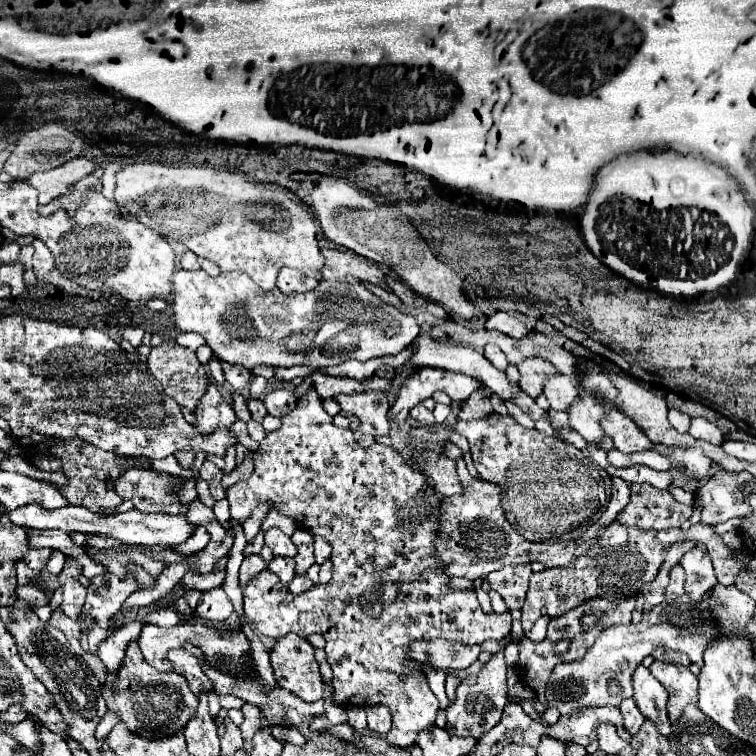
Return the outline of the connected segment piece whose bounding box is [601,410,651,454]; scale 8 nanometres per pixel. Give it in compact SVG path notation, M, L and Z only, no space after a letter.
M609 410L601 418L601 428L607 436L615 440L615 448L625 454L641 452L651 446L645 432L641 432L641 428L635 426L635 422L629 416L621 414L619 410Z

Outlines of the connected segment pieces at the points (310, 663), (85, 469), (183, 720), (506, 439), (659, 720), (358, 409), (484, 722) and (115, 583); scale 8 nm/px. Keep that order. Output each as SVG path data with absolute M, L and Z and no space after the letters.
M287 634L285 638L277 640L269 656L281 688L303 698L305 702L321 700L323 682L315 660L315 648L305 638Z
M47 438L39 444L33 444L25 450L25 460L43 472L61 472L67 478L67 484L59 488L63 498L71 506L85 506L91 512L99 514L115 514L115 508L123 502L121 496L115 492L113 482L131 466L127 464L127 456L117 456L113 452L105 452L81 438L71 440L57 440Z
M129 642L129 648L125 650L125 658L117 670L117 674L107 672L107 680L103 684L103 698L107 702L107 708L119 716L121 722L125 722L127 730L133 730L135 736L147 738L147 740L159 740L173 736L175 732L183 730L187 722L193 718L197 710L197 696L191 692L189 682L181 674L167 674L151 668L137 642Z
M491 414L483 420L457 420L455 430L469 440L479 476L501 488L501 506L509 524L529 540L545 542L563 538L565 534L583 528L589 522L589 516L593 518L607 498L603 470L595 466L587 450L577 450L573 444L565 444L559 438L547 438L537 430L525 430L509 414Z
M639 666L633 674L633 688L635 688L635 704L645 718L653 720L657 724L657 730L663 736L671 734L671 722L667 718L667 690L661 686L657 678L645 668Z
M359 392L351 396L337 396L343 412L353 414L361 422L361 432L371 436L387 436L391 432L391 422L387 418L389 404L383 392Z
M503 652L493 654L493 658L481 668L477 680L473 684L459 684L457 698L447 712L447 732L453 736L473 736L479 738L481 734L489 732L501 718L507 700L507 664Z
M103 572L91 578L91 584L87 586L87 600L81 610L89 630L89 638L95 638L99 642L107 638L111 618L121 610L123 602L135 590L139 590L139 584L131 574L119 578L111 572Z

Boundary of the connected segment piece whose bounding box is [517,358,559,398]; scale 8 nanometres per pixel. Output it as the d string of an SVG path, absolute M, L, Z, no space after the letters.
M525 358L523 362L517 364L517 370L521 374L519 386L531 398L537 398L541 394L541 386L545 378L549 378L549 374L559 374L555 366L549 366L549 362L541 358Z

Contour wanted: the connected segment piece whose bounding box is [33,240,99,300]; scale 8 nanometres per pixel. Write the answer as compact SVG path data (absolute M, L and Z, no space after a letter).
M33 240L35 246L35 254L33 254L33 272L37 274L37 278L45 284L51 284L67 294L77 294L77 296L89 296L89 298L99 298L99 292L89 292L87 288L81 288L79 284L69 282L57 268L53 262L53 256L49 252L49 248L41 242L41 240Z

